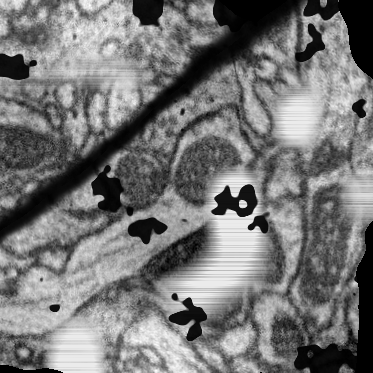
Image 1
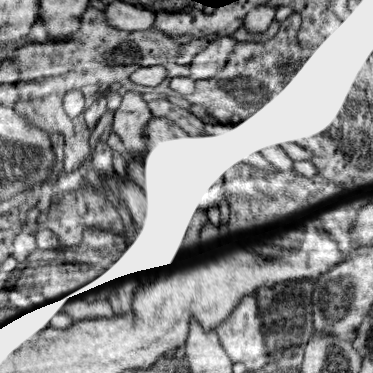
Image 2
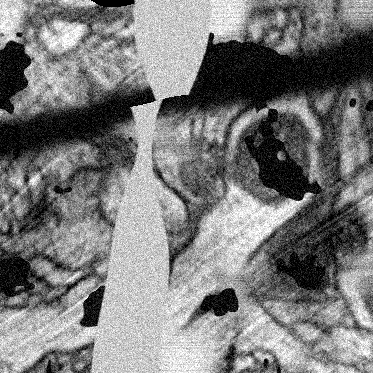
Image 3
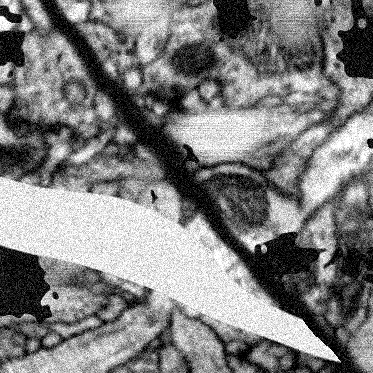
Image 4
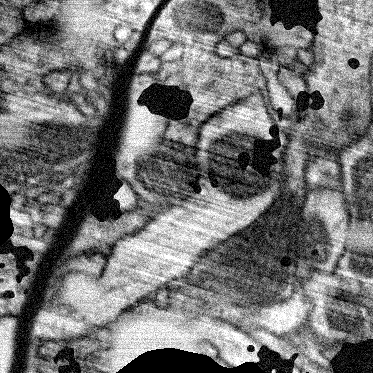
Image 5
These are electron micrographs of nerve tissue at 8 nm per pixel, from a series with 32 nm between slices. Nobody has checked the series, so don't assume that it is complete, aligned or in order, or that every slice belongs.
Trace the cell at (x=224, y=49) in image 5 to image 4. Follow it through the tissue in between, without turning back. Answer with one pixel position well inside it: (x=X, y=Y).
(x=193, y=103)

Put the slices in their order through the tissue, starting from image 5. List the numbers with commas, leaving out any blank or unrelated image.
5, 1, 3, 2, 4

